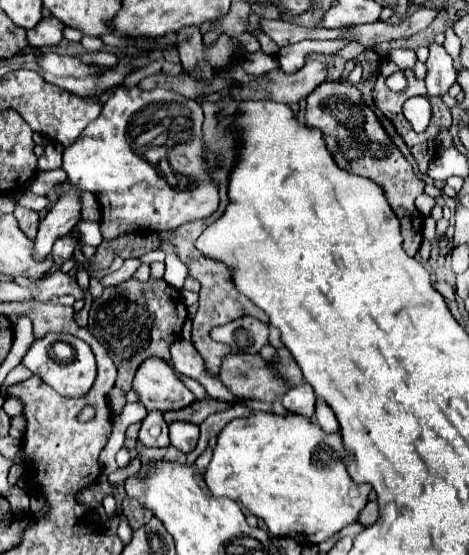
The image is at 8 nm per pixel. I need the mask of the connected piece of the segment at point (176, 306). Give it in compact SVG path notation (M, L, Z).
M133 278L109 286L99 298L93 300L89 312L89 332L105 346L109 356L117 366L115 386L125 394L131 390L131 380L145 358L157 356L169 362L167 344L181 338L181 328L187 318L187 308L183 296L177 288L167 284L163 278L149 278L147 282L137 282Z

